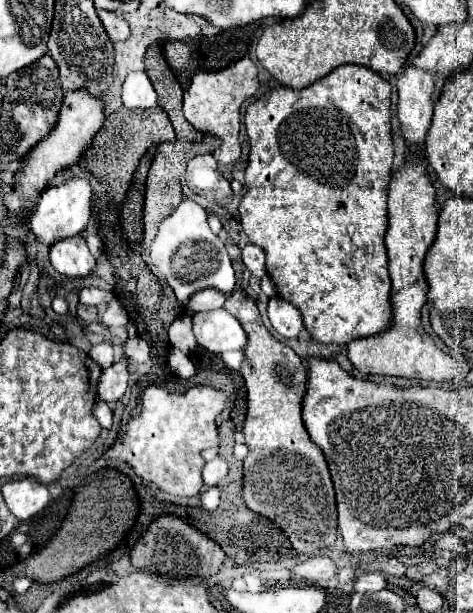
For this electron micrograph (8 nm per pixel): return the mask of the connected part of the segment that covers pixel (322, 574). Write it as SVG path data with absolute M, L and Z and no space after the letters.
M318 556L318 558L310 558L298 564L298 572L302 580L308 580L308 582L330 580L336 574L336 564L328 556Z

